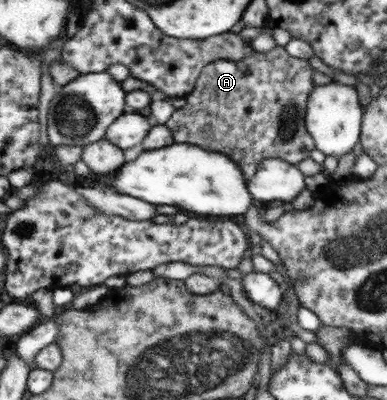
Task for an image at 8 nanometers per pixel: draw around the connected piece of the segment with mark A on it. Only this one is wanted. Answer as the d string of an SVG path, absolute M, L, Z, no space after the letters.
M279 44L271 51L250 53L245 59L235 60L217 60L211 62L203 69L201 77L198 78L194 89L185 95L185 105L171 115L171 118L166 122L166 127L173 135L174 143L195 144L198 147L205 148L206 151L221 152L228 155L235 163L241 167L243 175L246 175L247 181L253 179L253 175L258 173L258 167L269 158L279 158L282 161L287 161L291 164L299 164L299 161L307 159L311 155L311 151L315 149L315 142L313 137L307 132L307 103L310 103L310 95L313 93L314 87L319 87L319 83L315 83L315 67L311 66L311 58L299 59L298 57L291 57L286 52L286 49Z

